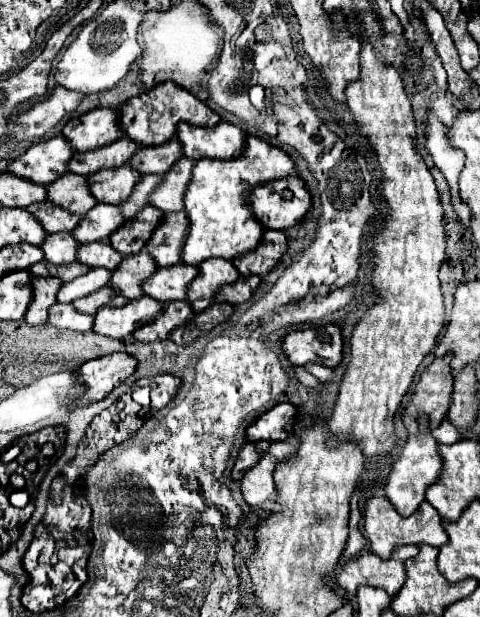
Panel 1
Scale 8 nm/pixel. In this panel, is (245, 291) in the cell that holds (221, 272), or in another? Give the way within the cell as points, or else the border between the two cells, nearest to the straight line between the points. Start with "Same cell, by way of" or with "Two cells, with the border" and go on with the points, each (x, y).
Two cells, with the border (214, 302), (215, 293), (221, 287), (224, 287), (225, 285), (230, 285), (231, 283), (235, 283), (235, 281), (240, 276)

